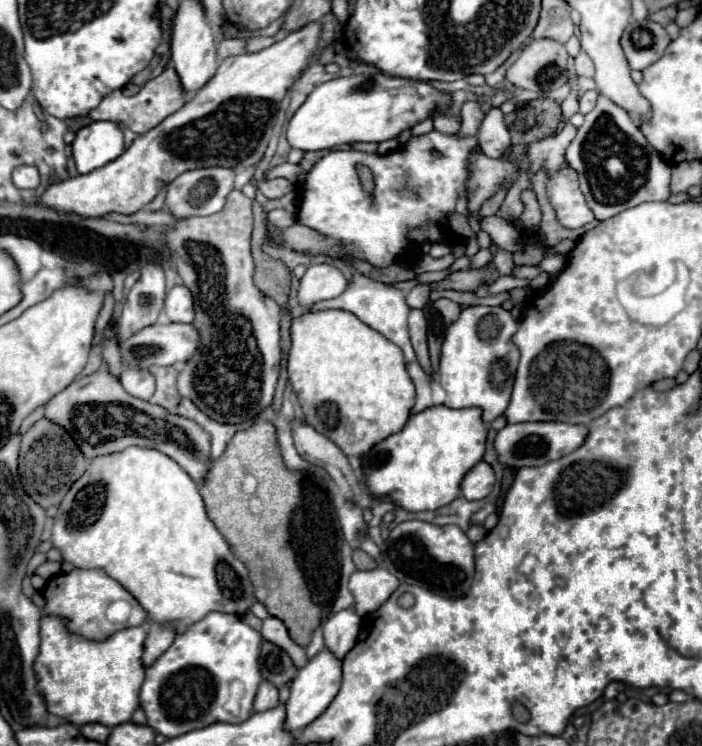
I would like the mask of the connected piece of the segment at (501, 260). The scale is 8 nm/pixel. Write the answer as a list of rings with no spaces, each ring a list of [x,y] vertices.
[[[500,249],[500,251],[496,253],[496,257],[494,257],[492,265],[496,267],[498,275],[512,275],[512,271],[514,271],[512,253],[508,253],[508,251],[502,251],[502,249]]]

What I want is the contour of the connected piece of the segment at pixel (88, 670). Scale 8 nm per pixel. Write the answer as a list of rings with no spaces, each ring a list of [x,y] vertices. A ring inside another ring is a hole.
[[[40,617],[40,653],[34,659],[36,689],[46,701],[48,713],[62,717],[74,725],[102,723],[116,727],[130,721],[140,705],[140,687],[144,681],[144,649],[146,629],[128,627],[116,631],[106,641],[92,641],[68,631],[64,617]]]

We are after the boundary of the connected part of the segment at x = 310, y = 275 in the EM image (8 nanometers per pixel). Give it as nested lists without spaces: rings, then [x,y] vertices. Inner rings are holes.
[[[332,263],[310,265],[304,277],[300,279],[298,299],[302,305],[310,307],[318,301],[338,297],[342,289],[346,289],[346,277],[336,265]]]

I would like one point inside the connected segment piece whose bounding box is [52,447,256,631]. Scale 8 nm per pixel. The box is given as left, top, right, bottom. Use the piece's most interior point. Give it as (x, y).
(152, 534)

